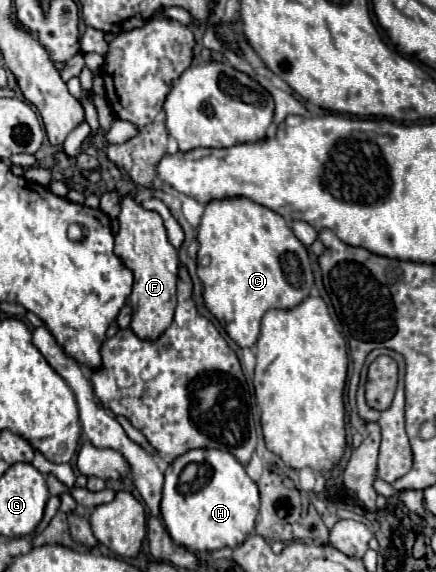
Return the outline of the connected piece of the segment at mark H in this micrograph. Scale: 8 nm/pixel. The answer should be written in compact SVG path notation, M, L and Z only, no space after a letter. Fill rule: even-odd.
M192 449L184 455L180 455L178 459L174 459L166 473L164 473L166 481L164 481L164 489L162 489L162 501L160 501L160 513L166 525L166 531L170 533L172 541L180 547L188 547L192 553L210 553L210 551L218 551L224 547L238 547L254 529L256 525L256 515L258 515L258 507L260 507L260 497L258 497L258 487L256 483L248 477L244 465L228 451L220 451L220 449ZM188 465L196 465L196 473L194 475L184 475Z

